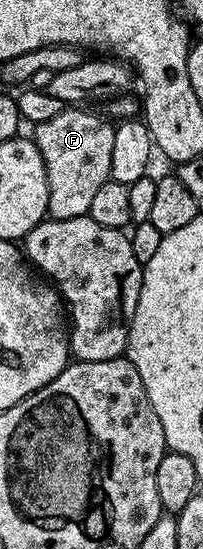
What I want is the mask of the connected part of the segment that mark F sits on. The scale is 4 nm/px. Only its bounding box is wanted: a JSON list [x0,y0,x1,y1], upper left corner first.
[31,106,115,220]

